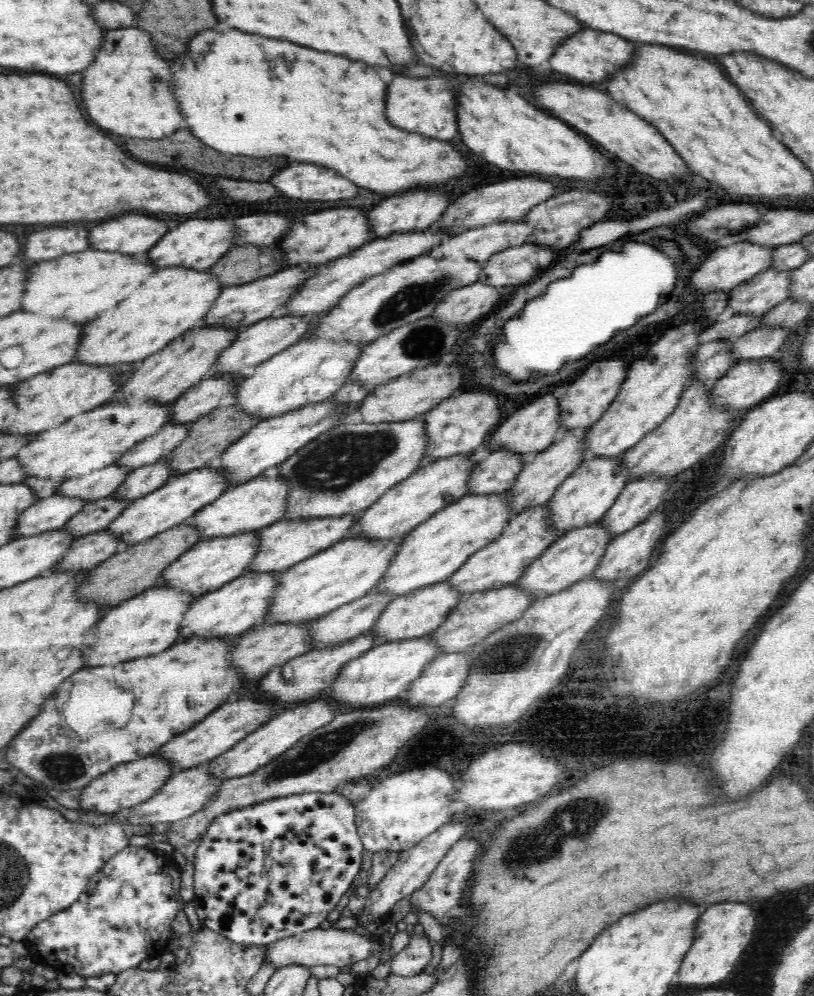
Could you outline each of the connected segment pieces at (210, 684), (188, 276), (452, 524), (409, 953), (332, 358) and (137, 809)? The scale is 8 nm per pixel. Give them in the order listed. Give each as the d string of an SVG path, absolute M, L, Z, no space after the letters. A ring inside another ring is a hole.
M190 638L186 642L178 641L168 650L158 654L158 656L150 656L150 658L138 658L134 662L124 662L122 666L114 666L114 668L94 668L94 670L82 670L76 672L70 680L66 678L66 682L62 682L62 686L56 690L54 694L54 702L56 708L44 708L46 716L38 716L38 722L42 718L42 728L34 726L34 718L28 722L28 726L8 744L5 756L6 760L2 760L2 766L14 766L24 773L28 778L34 781L36 786L40 786L42 790L50 794L58 792L68 792L68 790L82 790L88 786L90 782L98 779L102 774L106 774L110 770L115 770L118 765L125 762L134 762L148 755L152 755L160 746L164 746L172 736L178 736L180 732L188 730L192 724L200 722L202 718L206 718L206 714L214 712L218 708L218 704L224 704L224 700L239 690L238 675L227 669L227 653L231 648L232 640L203 640L202 638ZM98 678L112 678L120 688L126 688L134 694L134 710L132 718L128 720L128 724L124 726L124 730L108 729L108 732L96 734L88 740L82 740L75 730L66 726L64 720L62 706L70 700L68 692L72 692L72 688L80 682L88 682L90 680L98 680Z
M180 267L158 270L124 302L102 312L82 330L72 362L86 366L118 366L132 364L136 360L142 362L175 338L198 327L221 289L208 271L199 274Z
M465 494L454 504L427 518L398 541L394 556L390 558L384 574L378 578L373 589L376 589L376 593L388 594L392 598L405 597L415 590L448 580L470 554L498 538L509 519L504 495Z
M410 933L408 944L392 958L392 973L410 976L423 971L432 957L432 944L428 935L424 934Z
M314 338L296 342L258 365L251 377L240 379L234 392L234 407L246 417L265 421L301 409L304 405L328 401L347 382L360 351L358 345L350 343Z
M207 764L198 765L192 770L174 772L158 788L158 792L154 792L144 802L130 807L130 812L126 814L126 820L129 824L136 824L136 826L153 827L156 824L170 824L182 820L182 818L188 818L196 810L200 810L210 800L210 796L214 796L218 784L219 782L209 776L209 766Z

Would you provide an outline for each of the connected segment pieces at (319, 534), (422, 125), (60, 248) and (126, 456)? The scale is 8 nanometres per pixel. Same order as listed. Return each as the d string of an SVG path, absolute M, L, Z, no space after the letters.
M356 516L342 518L310 519L308 521L276 521L257 532L258 544L254 548L252 562L244 568L242 574L280 574L287 568L302 562L322 550L347 537L348 528Z
M396 76L388 84L388 116L390 122L408 130L420 132L424 136L450 140L458 134L458 86L468 80L466 76L436 76L436 78L410 78Z
M54 228L44 232L34 232L24 248L28 260L54 260L64 254L82 252L88 248L88 238L84 228Z
M164 426L158 434L149 436L120 455L116 465L126 472L156 464L166 458L182 442L188 428Z

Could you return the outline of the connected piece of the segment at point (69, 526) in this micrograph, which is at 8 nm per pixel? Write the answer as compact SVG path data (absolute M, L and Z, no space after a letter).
M102 497L97 501L84 503L62 529L66 531L66 535L70 535L70 540L104 531L126 505L122 501L114 501L112 497Z

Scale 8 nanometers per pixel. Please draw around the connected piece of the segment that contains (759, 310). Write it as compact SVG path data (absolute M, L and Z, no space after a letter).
M766 270L744 281L728 294L735 315L761 317L788 298L791 272Z

